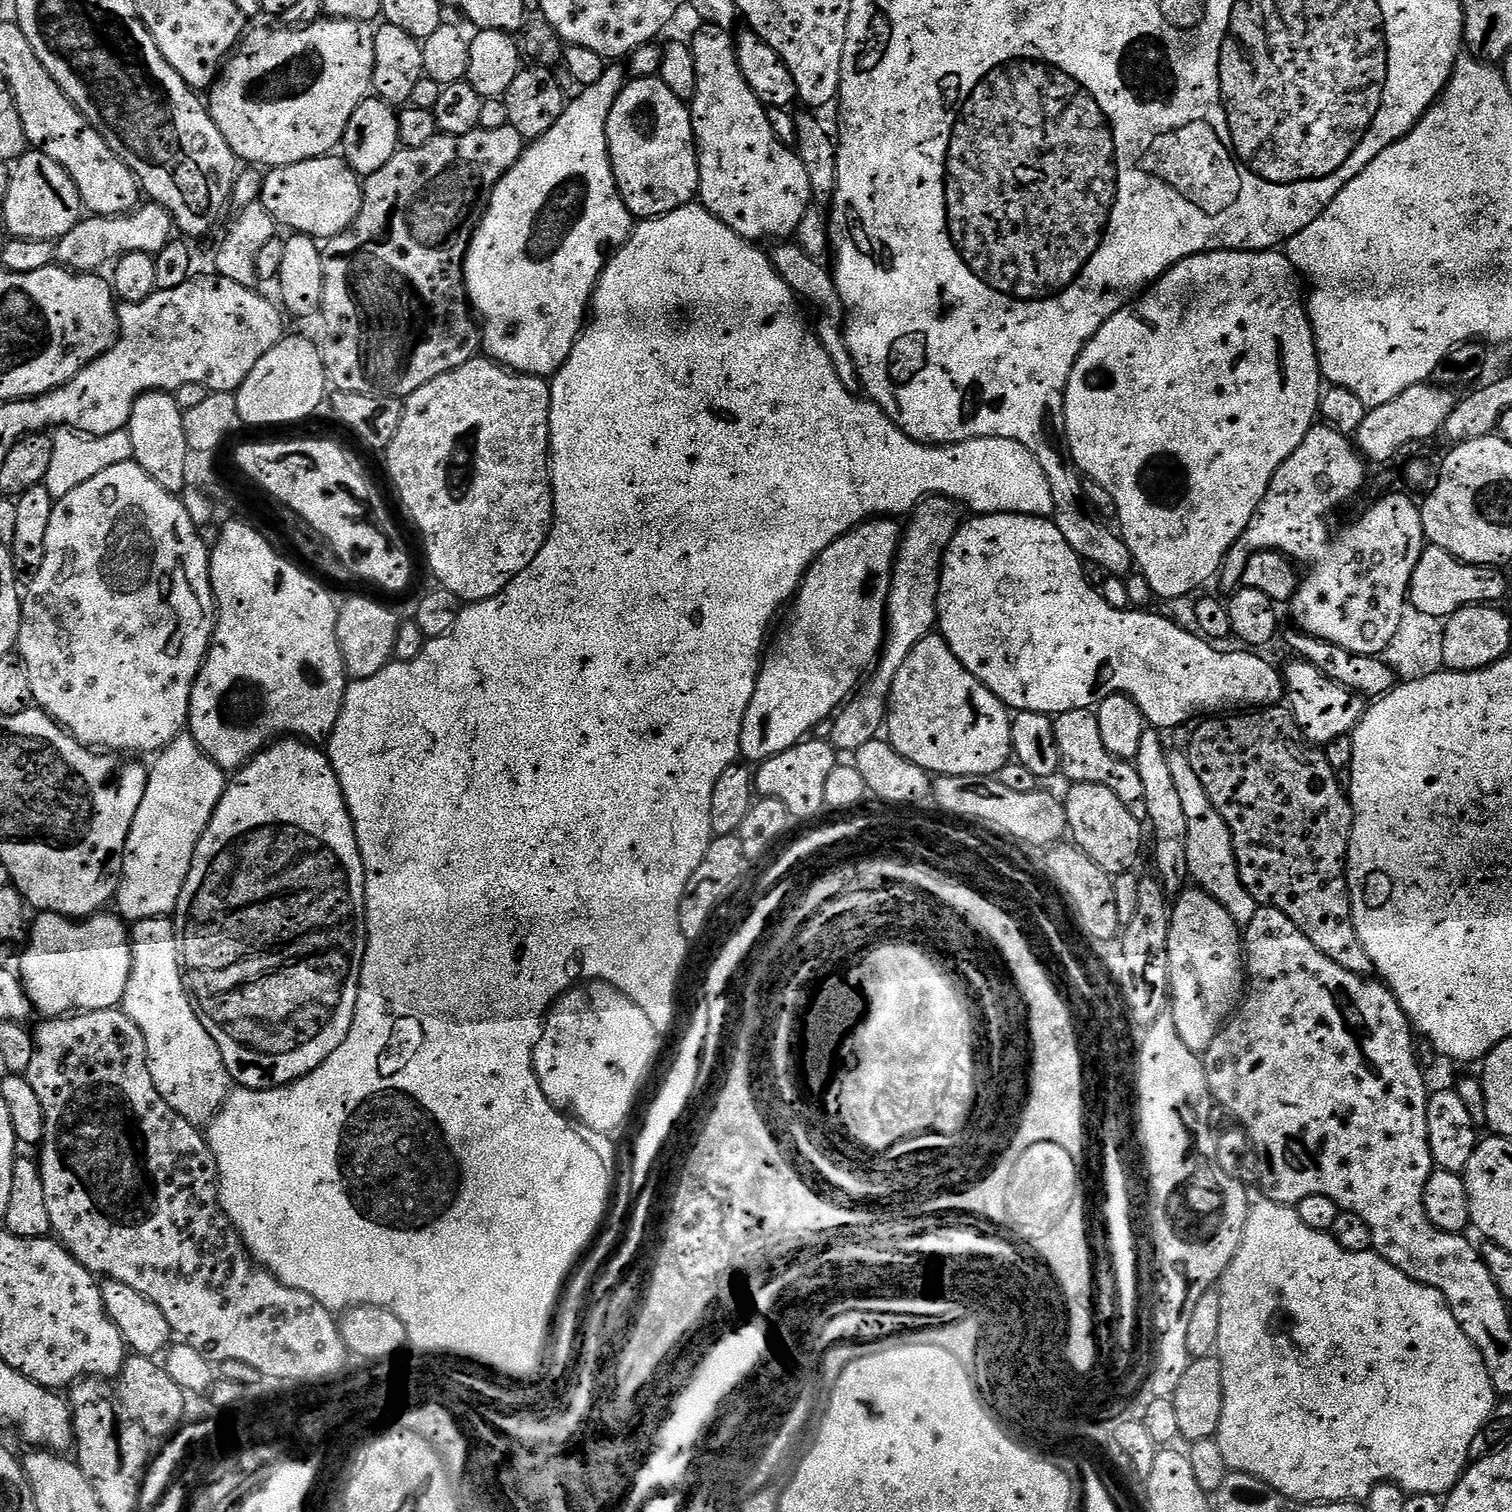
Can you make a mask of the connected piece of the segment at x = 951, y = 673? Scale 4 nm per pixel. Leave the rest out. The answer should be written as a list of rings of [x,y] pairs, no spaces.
[[[929,634],[910,650],[910,658],[902,662],[902,670],[898,670],[898,678],[894,678],[894,686],[888,695],[886,739],[899,756],[914,762],[914,766],[933,777],[992,778],[1003,770],[1012,756],[1012,716],[985,684],[964,669],[943,636]]]

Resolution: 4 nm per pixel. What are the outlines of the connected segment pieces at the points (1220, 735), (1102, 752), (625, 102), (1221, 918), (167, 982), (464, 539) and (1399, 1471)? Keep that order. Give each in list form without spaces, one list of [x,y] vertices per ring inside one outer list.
[[[1252,710],[1247,714],[1224,714],[1197,723],[1186,755],[1210,802],[1229,827],[1242,886],[1260,906],[1277,908],[1286,914],[1320,952],[1331,953],[1332,946],[1342,946],[1355,937],[1347,874],[1352,805],[1345,789],[1344,792],[1340,789],[1340,780],[1331,762],[1320,753],[1323,751],[1284,736],[1287,726],[1264,714]]]
[[[1086,708],[1070,710],[1055,717],[1054,723],[1061,749],[1063,775],[1068,775],[1072,784],[1110,786],[1110,790],[1114,790],[1114,794],[1118,794],[1118,798],[1126,802],[1126,810],[1130,810],[1134,818],[1138,818],[1141,822],[1147,821],[1146,789],[1142,786],[1142,778],[1138,774],[1136,765],[1114,757],[1110,754],[1110,750],[1106,750],[1095,715]]]
[[[632,78],[616,95],[616,101],[608,115],[608,156],[612,159],[616,187],[619,188],[628,211],[640,220],[669,216],[674,210],[697,199],[700,190],[700,166],[696,142],[692,135],[692,114],[691,111],[681,108],[684,108],[683,101],[669,92],[663,80]]]
[[[1203,890],[1184,892],[1171,905],[1168,934],[1170,1024],[1194,1053],[1202,1054],[1235,1013],[1246,988],[1242,932],[1223,905]]]
[[[168,918],[141,920],[131,929],[134,963],[132,978],[128,981],[122,1001],[122,1011],[136,1023],[138,1030],[144,1035],[146,1060],[149,1065],[152,1063],[152,1080],[156,1083],[155,1095],[165,1100],[176,1115],[189,1124],[204,1126],[224,1107],[224,1102],[230,1095],[230,1077],[220,1047],[214,1042],[214,1038],[210,1038],[206,1026],[200,1021],[199,1011],[186,991],[186,980],[182,975],[182,956],[178,951],[177,937],[176,940],[172,937],[172,922]]]
[[[477,358],[434,378],[426,386],[414,390],[403,401],[404,412],[400,415],[400,425],[394,438],[388,443],[388,476],[400,495],[406,511],[412,515],[420,536],[424,539],[424,552],[428,555],[428,568],[440,579],[439,587],[445,592],[453,592],[464,602],[489,600],[497,596],[510,581],[521,576],[536,560],[536,555],[548,541],[554,513],[552,511],[552,481],[550,479],[550,445],[548,442],[548,411],[552,401],[549,381],[542,376],[525,376],[514,372],[491,358]]]
[[[1267,1198],[1259,1199],[1253,1199],[1249,1206],[1241,1240],[1245,1247],[1238,1246],[1218,1284],[1221,1322],[1215,1351],[1220,1361],[1224,1401],[1214,1438],[1218,1442],[1218,1450],[1222,1450],[1222,1458],[1226,1458],[1229,1473],[1252,1476],[1275,1492],[1281,1492],[1287,1500],[1297,1500],[1300,1504],[1364,1502],[1378,1484],[1389,1482],[1420,1498],[1443,1497],[1451,1492],[1469,1463],[1472,1440],[1483,1433],[1498,1403],[1498,1392],[1482,1354],[1469,1345],[1466,1334],[1462,1334],[1459,1326],[1448,1316],[1451,1310],[1442,1311],[1442,1306],[1435,1302],[1427,1286],[1387,1264],[1374,1250],[1347,1252],[1333,1235],[1301,1225],[1300,1216],[1294,1210],[1286,1210],[1285,1205],[1275,1204]]]

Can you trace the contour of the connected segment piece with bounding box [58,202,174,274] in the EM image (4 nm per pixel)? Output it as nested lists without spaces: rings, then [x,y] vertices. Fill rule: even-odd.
[[[155,202],[145,203],[143,206],[137,207],[135,210],[118,216],[98,216],[89,215],[87,218],[81,219],[79,224],[75,224],[68,235],[63,237],[62,243],[59,245],[58,252],[64,255],[63,263],[71,266],[73,269],[79,270],[85,274],[95,273],[100,267],[109,260],[115,262],[128,252],[161,252],[164,247],[173,239],[174,221],[171,213],[160,207]]]

